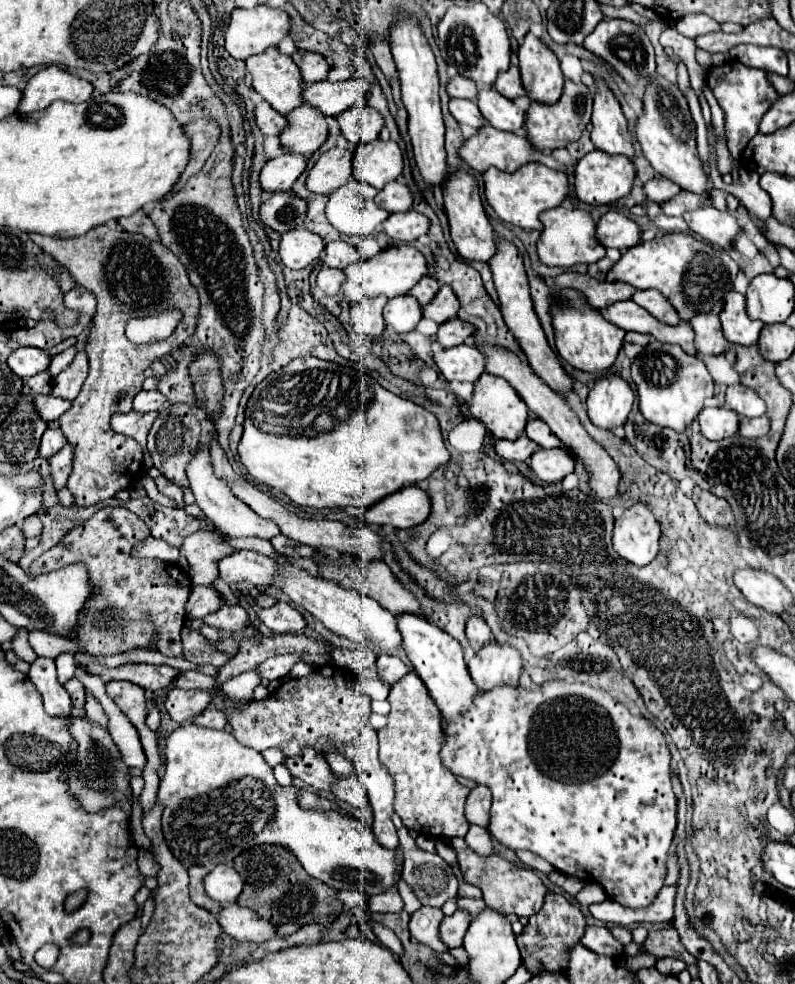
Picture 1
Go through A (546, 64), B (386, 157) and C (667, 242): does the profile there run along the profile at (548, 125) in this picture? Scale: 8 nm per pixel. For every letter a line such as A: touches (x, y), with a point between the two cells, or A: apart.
A: touches (546, 104)
B: apart
C: apart

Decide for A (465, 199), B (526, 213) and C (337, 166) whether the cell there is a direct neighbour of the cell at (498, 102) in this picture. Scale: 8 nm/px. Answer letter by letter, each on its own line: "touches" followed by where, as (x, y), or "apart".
A: apart
B: apart
C: apart

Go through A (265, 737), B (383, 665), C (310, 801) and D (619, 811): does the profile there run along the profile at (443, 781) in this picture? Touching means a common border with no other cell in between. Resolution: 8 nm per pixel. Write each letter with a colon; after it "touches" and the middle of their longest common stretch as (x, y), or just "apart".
A: touches (387, 769)
B: touches (399, 678)
C: apart
D: touches (442, 722)

